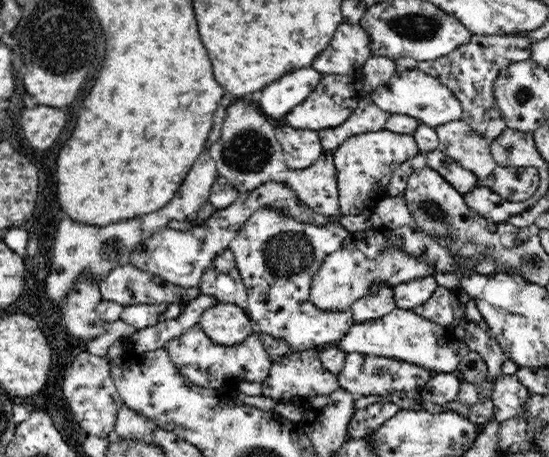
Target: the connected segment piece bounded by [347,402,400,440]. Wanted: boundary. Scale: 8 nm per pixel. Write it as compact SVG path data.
M377 402L363 409L356 409L347 426L347 438L368 437L382 423L392 418L400 410L392 402Z

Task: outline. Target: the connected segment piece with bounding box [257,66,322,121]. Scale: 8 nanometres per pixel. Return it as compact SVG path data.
M310 67L300 68L276 80L262 90L262 98L257 102L262 112L272 119L280 120L306 100L321 82L322 74Z

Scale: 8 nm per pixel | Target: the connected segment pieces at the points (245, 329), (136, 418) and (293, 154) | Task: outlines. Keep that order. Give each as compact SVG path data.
M215 301L202 313L199 324L212 342L222 346L238 344L254 331L248 311L229 301Z
M123 404L115 422L115 433L120 437L137 437L137 440L148 439L152 431L159 428L157 421L153 417L142 416L137 409L132 409L129 405Z
M289 125L275 128L278 142L282 144L285 162L289 168L310 168L325 153L318 132L309 129L294 129Z

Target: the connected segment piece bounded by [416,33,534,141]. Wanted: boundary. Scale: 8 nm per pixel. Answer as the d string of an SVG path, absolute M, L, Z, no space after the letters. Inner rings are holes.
M472 33L470 40L446 56L433 61L418 61L417 67L430 76L442 81L454 97L458 98L463 109L462 121L465 121L480 137L490 141L506 130L494 99L494 80L500 70L512 62L526 60L532 56L533 40L521 35L477 35Z

